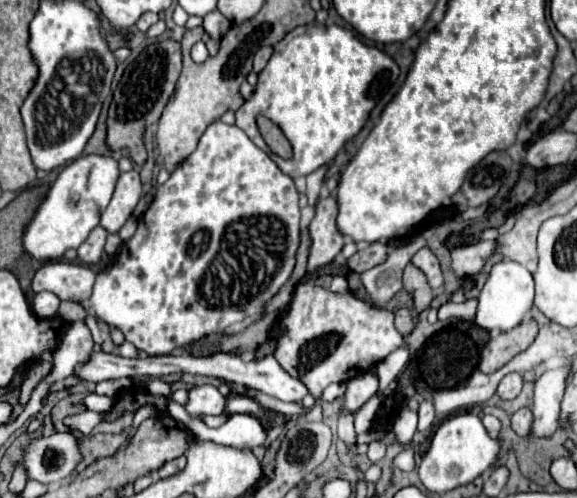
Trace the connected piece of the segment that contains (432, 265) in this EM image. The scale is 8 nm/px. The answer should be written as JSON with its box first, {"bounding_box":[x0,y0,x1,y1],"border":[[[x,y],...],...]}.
{"bounding_box":[412,247,444,289],"border":[[[428,247],[420,249],[420,251],[412,257],[412,263],[426,273],[428,283],[430,283],[432,289],[440,289],[440,287],[442,287],[444,275],[442,275],[442,269],[440,269],[440,261],[438,261],[438,257],[436,257]]]}

